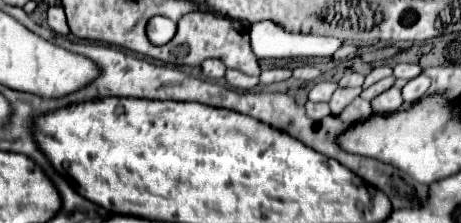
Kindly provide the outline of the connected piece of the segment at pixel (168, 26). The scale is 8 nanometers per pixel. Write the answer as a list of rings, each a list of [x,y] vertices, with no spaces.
[[[153,16],[147,24],[147,38],[151,40],[151,44],[161,46],[165,42],[169,42],[175,36],[177,24],[165,16]]]

